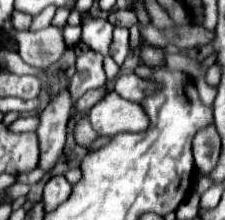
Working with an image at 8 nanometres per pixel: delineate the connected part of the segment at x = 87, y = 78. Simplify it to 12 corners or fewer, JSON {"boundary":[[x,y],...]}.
{"boundary":[[87,51],[77,57],[77,73],[69,83],[77,112],[77,97],[103,87],[103,55]]}

